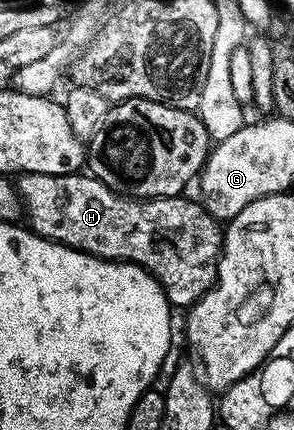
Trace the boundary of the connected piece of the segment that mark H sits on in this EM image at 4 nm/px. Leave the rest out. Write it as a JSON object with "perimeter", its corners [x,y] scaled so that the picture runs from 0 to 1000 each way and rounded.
{"perimeter":[[[272,400],[262,405],[211,405],[207,409],[167,409],[163,405],[68,405],[58,414],[58,440],[65,460],[78,467],[88,514],[99,519],[102,533],[122,544],[136,544],[146,553],[163,553],[173,563],[204,563],[214,572],[245,572],[252,581],[272,581],[293,591],[313,591],[333,600],[367,600],[374,609],[459,609],[480,623],[493,623],[534,651],[534,660],[548,660],[548,670],[561,679],[568,700],[585,714],[646,716],[660,712],[670,698],[684,698],[684,688],[697,688],[697,679],[711,679],[731,663],[731,647],[745,637],[745,598],[759,584],[759,537],[748,509],[728,507],[697,481],[687,467],[663,470],[639,456],[612,456],[602,460],[429,460],[418,451],[405,451],[395,442],[378,442],[357,428],[344,428],[344,419],[313,414],[306,402]]]}

